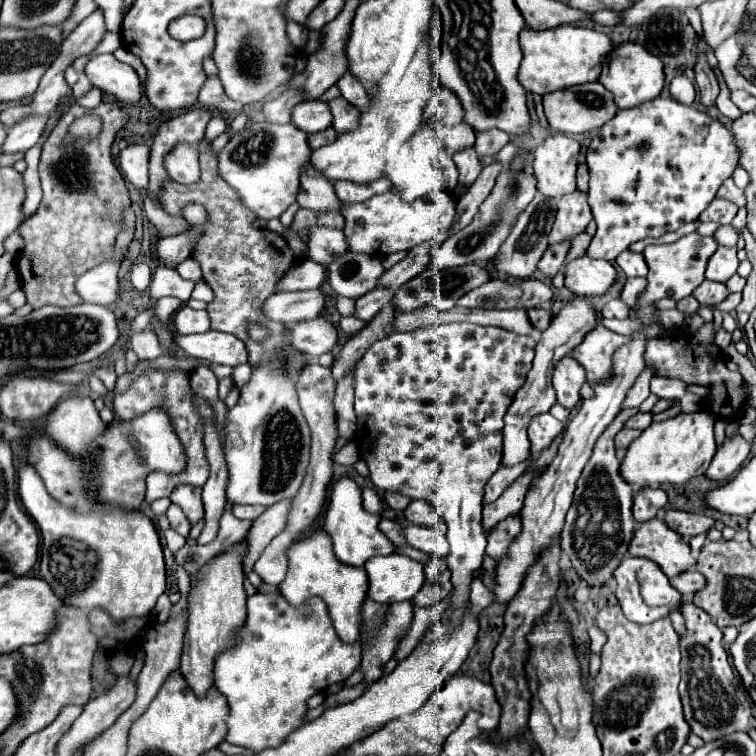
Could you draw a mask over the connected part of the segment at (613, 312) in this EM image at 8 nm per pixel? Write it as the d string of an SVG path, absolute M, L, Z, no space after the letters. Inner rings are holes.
M613 299L609 303L605 303L605 307L601 309L601 317L605 319L627 319L629 317L629 307L621 301L621 299Z

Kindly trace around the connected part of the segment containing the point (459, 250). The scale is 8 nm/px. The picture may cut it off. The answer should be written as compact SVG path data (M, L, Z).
M503 171L495 183L495 191L491 191L487 201L479 209L479 215L475 215L475 219L465 229L453 233L447 241L443 241L439 247L435 247L431 251L431 265L429 267L443 271L449 267L469 265L475 259L491 259L491 255L497 255L501 243L507 239L507 235L509 235L513 223L517 221L519 213L535 197L535 191L537 189L535 189L535 177L533 175L527 175L527 173L511 175L509 171Z

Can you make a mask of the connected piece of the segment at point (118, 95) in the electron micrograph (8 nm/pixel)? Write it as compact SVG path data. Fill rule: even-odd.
M95 55L87 63L85 73L97 89L121 105L137 105L143 95L143 85L135 69L117 61L113 55Z

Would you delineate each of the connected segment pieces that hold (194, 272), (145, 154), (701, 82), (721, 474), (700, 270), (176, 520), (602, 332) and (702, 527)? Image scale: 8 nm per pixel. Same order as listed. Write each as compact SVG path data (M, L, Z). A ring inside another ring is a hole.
M191 257L185 259L183 263L179 263L177 271L179 271L179 275L181 275L183 279L187 279L187 281L193 281L193 283L201 281L201 267L199 267L199 263L195 263Z
M143 143L127 145L119 151L119 167L125 177L139 189L145 189L149 183L147 177L147 163L149 163L149 147Z
M697 59L693 71L695 71L695 81L697 81L697 87L701 93L699 101L705 107L713 107L715 99L719 95L719 83L715 79L715 73L709 69L709 63L705 59Z
M737 435L733 439L725 439L723 447L717 449L715 459L711 461L705 475L717 483L729 481L733 477L733 473L739 471L739 467L747 459L749 451L751 451L751 443L745 441L741 435Z
M697 231L695 233L689 233L681 239L677 239L675 243L669 243L669 245L649 245L645 247L643 251L643 257L645 257L645 263L649 267L649 273L647 273L647 291L643 293L643 299L635 311L639 313L639 323L643 325L653 325L657 323L655 319L655 313L657 309L651 305L653 301L661 299L661 297L671 297L671 299L683 299L687 295L691 295L691 291L705 279L705 267L707 267L707 259L715 253L719 245L715 243L713 237L701 237Z
M171 503L171 505L169 505L169 509L167 509L167 517L169 517L169 523L171 523L171 527L173 527L173 529L177 529L183 537L189 537L191 523L189 523L189 519L185 517L185 513L181 511L181 507L179 507L179 505Z
M599 323L571 351L571 357L585 369L589 383L607 383L611 379L611 355L625 343L629 343L629 337L617 335Z
M667 509L663 519L669 529L677 531L685 539L691 539L699 533L707 533L715 525L715 521L711 517L693 515L693 513L685 513L685 511L673 511L673 509Z

